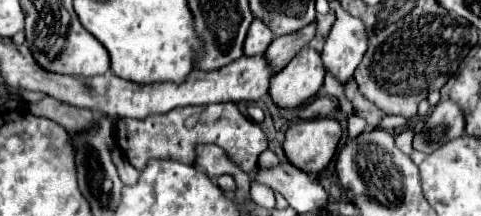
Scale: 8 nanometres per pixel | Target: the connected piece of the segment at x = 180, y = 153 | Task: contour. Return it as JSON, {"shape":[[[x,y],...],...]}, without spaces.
{"shape":[[[233,102],[207,104],[207,106],[185,106],[173,108],[167,114],[153,114],[143,120],[119,118],[115,124],[117,146],[125,152],[133,168],[143,170],[151,158],[169,158],[183,164],[195,164],[195,148],[199,144],[215,144],[225,150],[225,154],[239,164],[241,170],[251,174],[257,164],[257,156],[267,150],[267,138],[263,130],[247,120]]]}

